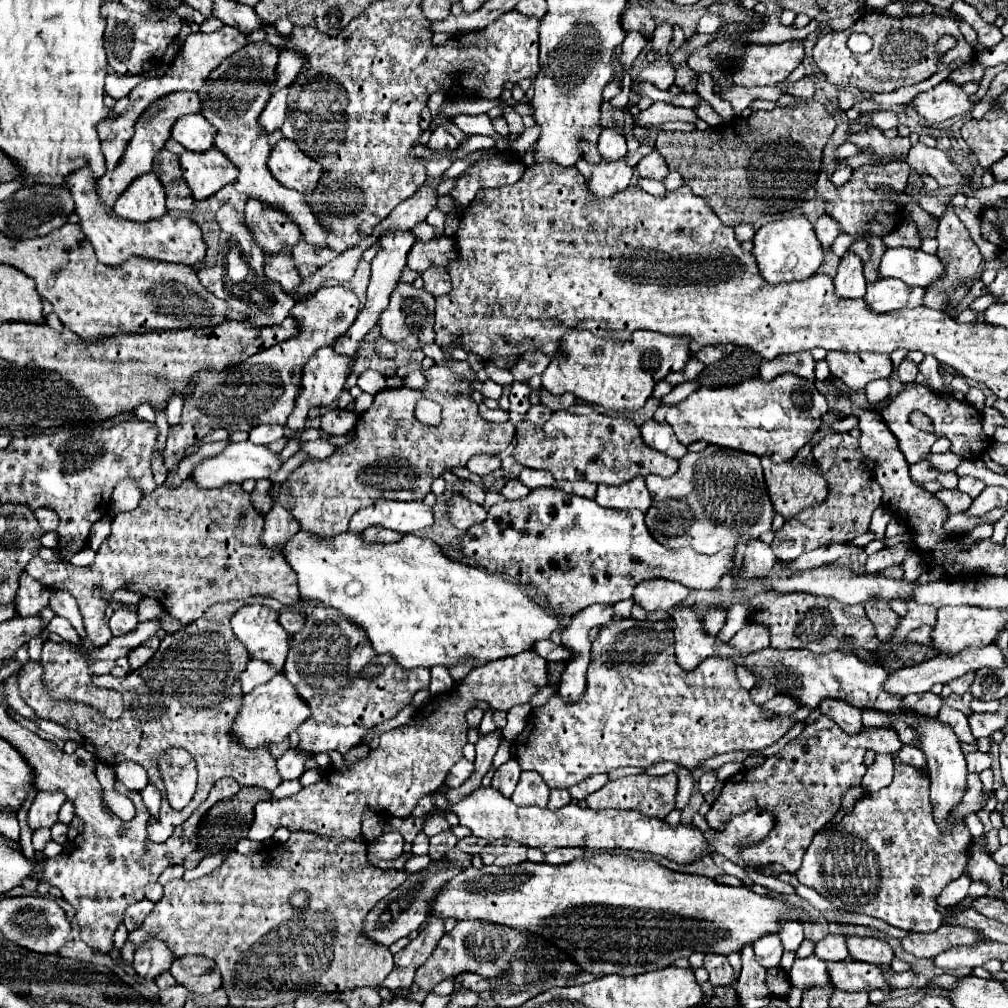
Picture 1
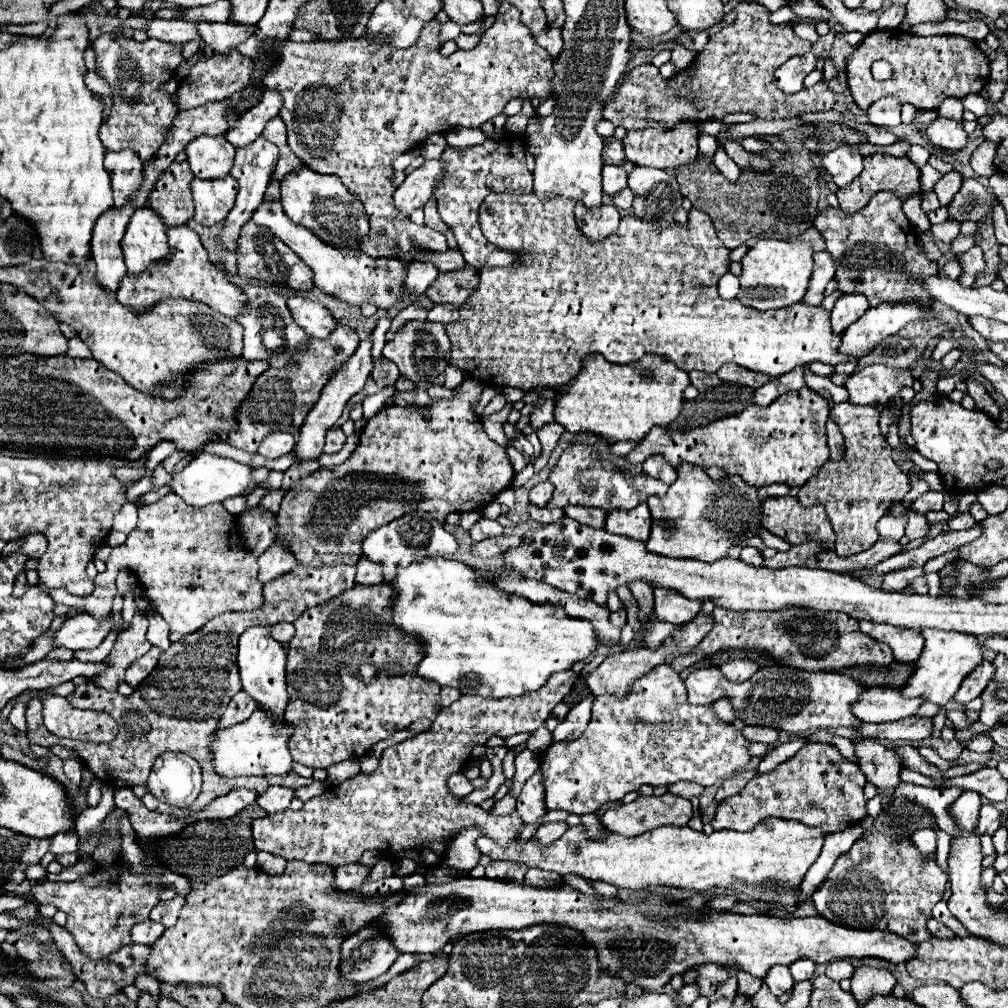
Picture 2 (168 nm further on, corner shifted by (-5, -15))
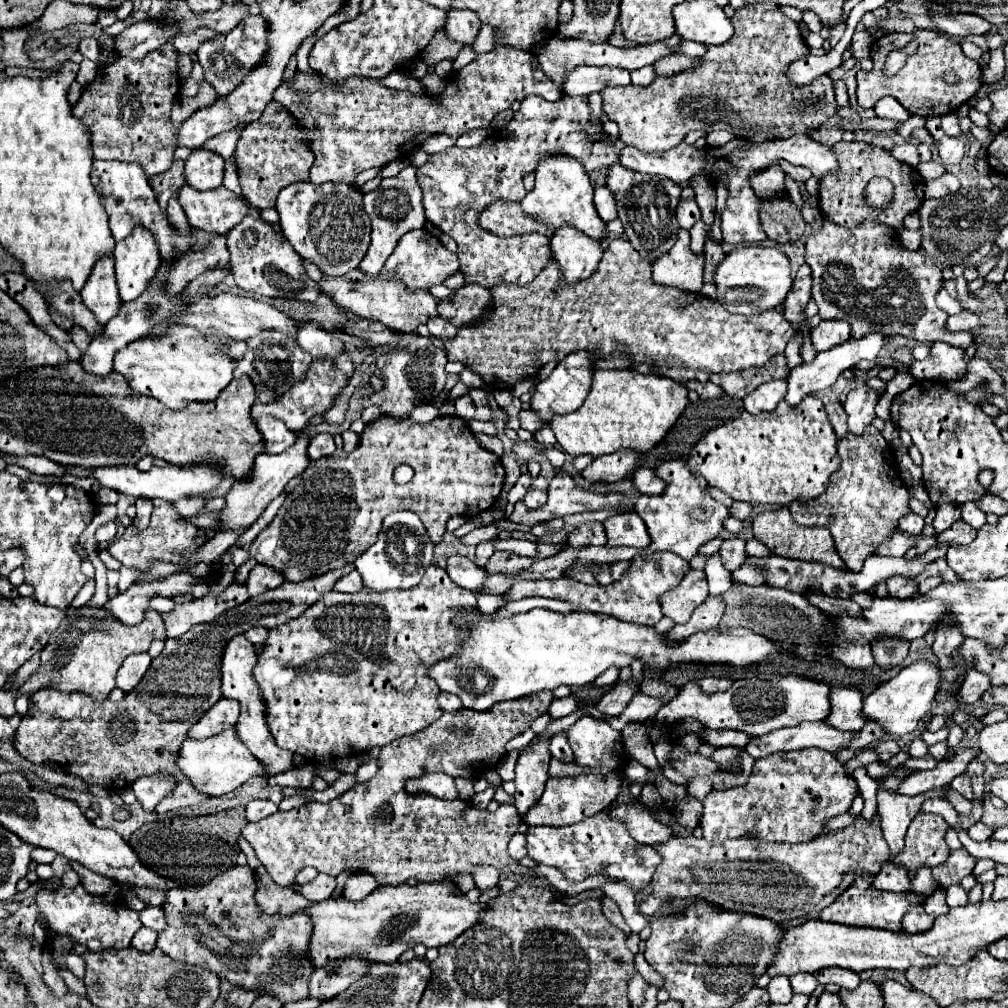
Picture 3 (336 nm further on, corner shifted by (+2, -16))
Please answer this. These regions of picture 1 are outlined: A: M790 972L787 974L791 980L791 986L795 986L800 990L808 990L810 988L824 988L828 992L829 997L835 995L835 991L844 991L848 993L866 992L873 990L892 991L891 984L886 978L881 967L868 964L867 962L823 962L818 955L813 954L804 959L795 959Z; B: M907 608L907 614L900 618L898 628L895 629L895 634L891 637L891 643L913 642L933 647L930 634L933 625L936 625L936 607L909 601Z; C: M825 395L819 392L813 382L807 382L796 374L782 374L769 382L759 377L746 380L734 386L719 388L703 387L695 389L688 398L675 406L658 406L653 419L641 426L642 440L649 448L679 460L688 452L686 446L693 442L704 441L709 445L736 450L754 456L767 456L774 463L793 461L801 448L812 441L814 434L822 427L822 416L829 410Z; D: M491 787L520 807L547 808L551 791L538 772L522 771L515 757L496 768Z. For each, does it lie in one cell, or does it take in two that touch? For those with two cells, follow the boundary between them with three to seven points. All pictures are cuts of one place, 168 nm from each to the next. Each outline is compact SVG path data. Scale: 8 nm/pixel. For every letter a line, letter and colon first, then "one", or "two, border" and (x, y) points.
A: two, border (827, 963), (830, 983), (835, 990)
B: two, border (932, 627), (926, 624), (915, 627), (906, 636), (906, 641)
C: two, border (652, 419), (666, 423), (673, 431), (675, 437), (685, 446)
D: two, border (522, 771), (516, 784), (511, 797)

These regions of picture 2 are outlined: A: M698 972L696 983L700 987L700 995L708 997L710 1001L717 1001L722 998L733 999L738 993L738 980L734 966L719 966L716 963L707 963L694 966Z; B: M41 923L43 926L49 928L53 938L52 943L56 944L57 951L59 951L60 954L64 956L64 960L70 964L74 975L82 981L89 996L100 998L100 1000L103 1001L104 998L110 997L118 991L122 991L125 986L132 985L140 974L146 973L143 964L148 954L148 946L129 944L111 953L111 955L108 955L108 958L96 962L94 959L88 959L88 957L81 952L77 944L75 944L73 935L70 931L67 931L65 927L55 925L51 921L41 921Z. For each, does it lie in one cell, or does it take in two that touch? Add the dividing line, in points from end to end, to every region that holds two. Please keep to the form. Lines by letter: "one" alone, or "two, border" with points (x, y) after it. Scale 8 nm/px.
A: one
B: one

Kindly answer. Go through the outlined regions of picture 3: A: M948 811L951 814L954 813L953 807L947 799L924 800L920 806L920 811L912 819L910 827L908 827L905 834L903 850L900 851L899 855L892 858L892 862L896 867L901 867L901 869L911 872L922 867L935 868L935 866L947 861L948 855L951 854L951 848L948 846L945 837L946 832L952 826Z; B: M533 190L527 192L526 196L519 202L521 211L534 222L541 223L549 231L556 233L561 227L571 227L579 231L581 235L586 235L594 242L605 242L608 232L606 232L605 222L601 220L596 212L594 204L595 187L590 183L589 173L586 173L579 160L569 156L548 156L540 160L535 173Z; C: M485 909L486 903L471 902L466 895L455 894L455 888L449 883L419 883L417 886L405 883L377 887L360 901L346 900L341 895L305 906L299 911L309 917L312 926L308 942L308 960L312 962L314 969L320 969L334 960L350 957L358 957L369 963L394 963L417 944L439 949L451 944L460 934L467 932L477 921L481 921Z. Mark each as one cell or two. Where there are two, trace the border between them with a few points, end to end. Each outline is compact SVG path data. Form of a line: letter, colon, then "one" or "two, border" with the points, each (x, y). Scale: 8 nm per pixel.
A: two, border (919, 811), (941, 815), (950, 822)
B: one
C: one

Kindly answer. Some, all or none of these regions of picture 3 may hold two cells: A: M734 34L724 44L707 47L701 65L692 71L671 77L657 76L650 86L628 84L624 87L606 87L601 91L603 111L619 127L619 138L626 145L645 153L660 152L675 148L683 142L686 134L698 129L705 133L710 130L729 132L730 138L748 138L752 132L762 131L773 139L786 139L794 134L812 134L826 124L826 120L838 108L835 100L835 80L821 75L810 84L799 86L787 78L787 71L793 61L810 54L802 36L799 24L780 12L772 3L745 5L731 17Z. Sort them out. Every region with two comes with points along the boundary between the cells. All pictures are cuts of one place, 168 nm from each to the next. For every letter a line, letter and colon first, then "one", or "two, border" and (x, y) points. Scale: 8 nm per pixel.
A: one

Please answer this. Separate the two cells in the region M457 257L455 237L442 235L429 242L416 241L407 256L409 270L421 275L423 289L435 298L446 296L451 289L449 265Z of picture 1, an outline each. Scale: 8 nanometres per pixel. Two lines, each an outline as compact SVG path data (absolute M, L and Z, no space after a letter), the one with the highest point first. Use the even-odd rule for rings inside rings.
M442 235L429 242L416 241L407 256L409 270L415 270L422 275L431 266L441 266L449 269L451 261L457 257L455 237Z
M431 266L429 270L421 275L424 286L423 289L435 298L446 296L451 289L451 279L448 269L441 266Z

